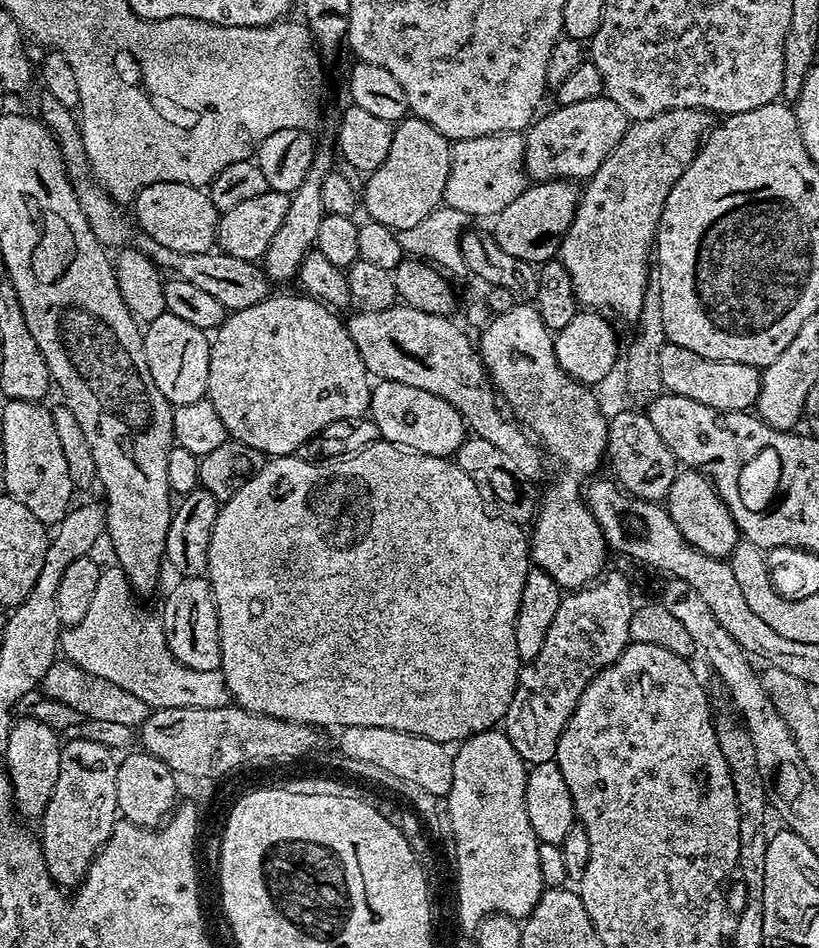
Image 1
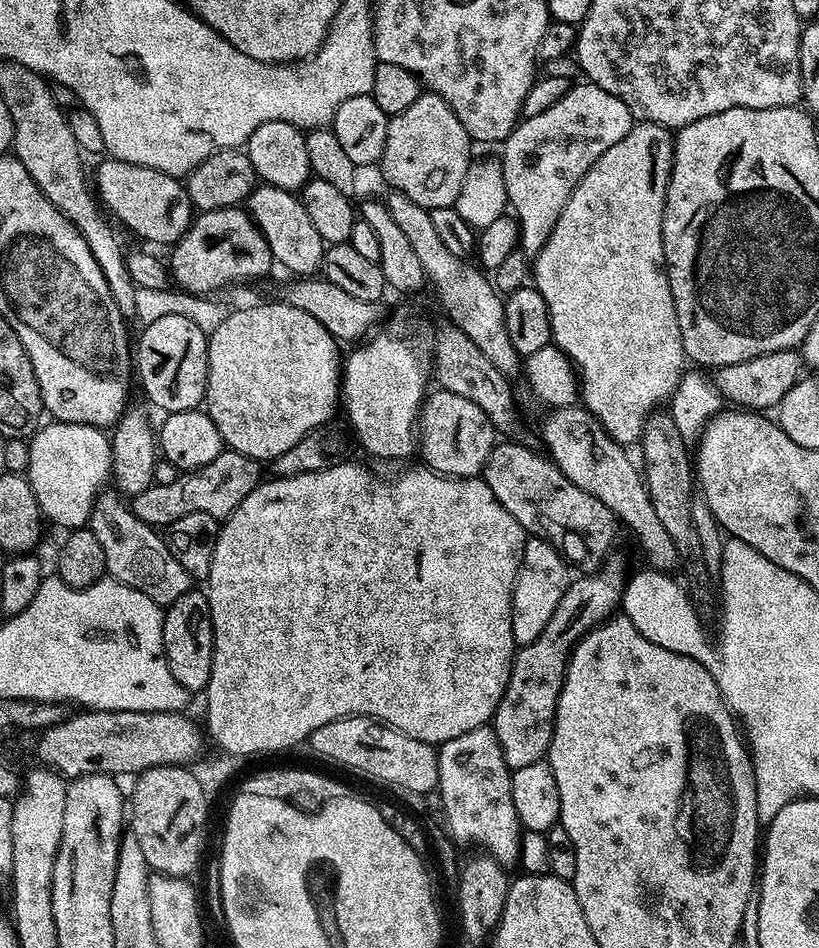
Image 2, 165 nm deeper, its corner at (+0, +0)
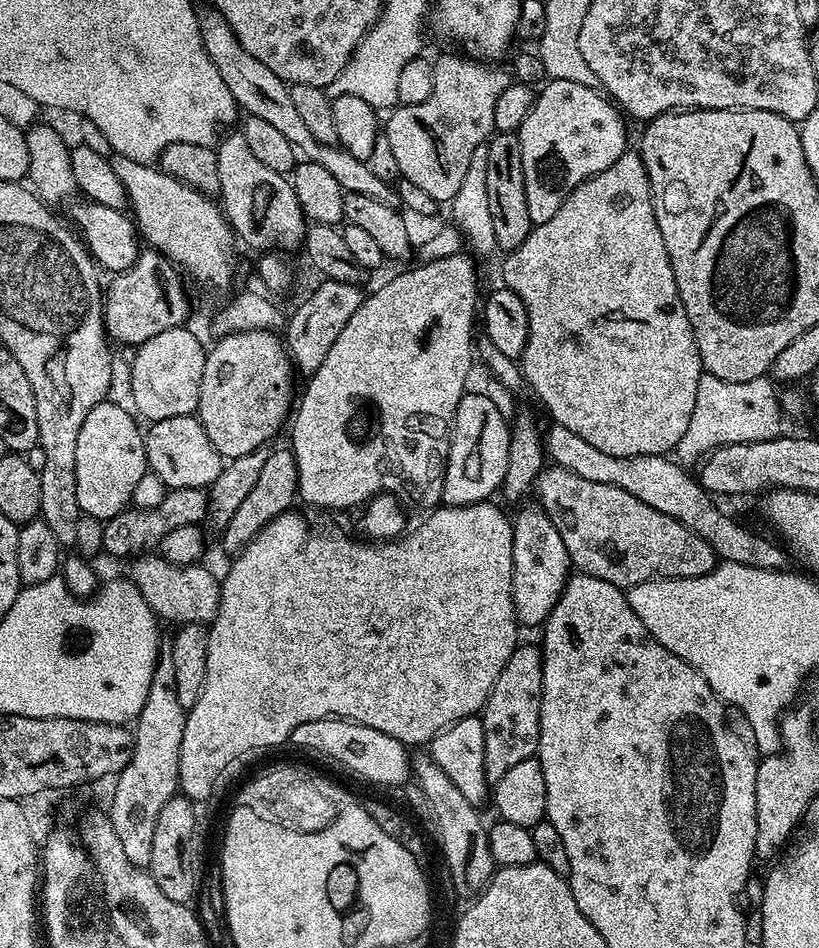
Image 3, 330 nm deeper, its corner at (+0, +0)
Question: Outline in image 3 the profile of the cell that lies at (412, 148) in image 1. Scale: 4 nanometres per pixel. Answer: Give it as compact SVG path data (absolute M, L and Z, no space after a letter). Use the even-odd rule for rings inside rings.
M448 52L445 56L435 57L432 69L434 70L434 90L430 90L430 98L426 98L426 102L418 102L417 104L400 104L391 109L387 113L388 124L383 125L382 132L390 138L390 146L394 150L394 159L398 162L398 170L403 179L414 182L414 186L418 186L425 194L430 194L430 198L434 198L437 202L451 202L459 189L461 189L462 178L466 175L466 170L469 169L470 158L474 155L474 150L478 146L487 144L493 133L496 132L494 126L494 102L498 98L498 94L502 94L502 90L506 90L506 86L510 82L510 76L507 71L504 72L500 66L489 66L487 63L481 62L475 58L469 58L467 55L459 54L455 56L454 53Z

